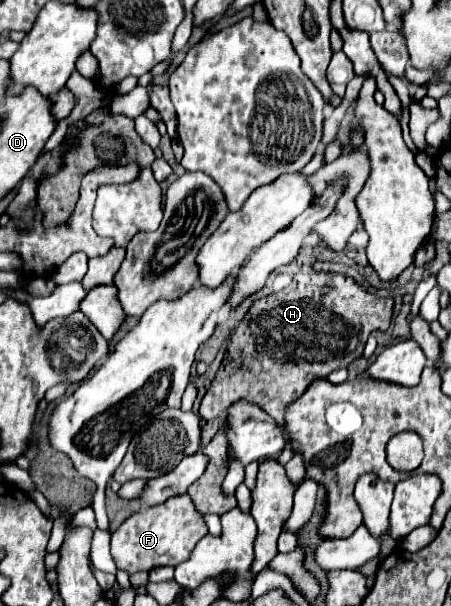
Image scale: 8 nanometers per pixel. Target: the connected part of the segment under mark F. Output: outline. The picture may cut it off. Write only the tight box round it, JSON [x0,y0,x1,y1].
[110,495,207,575]

